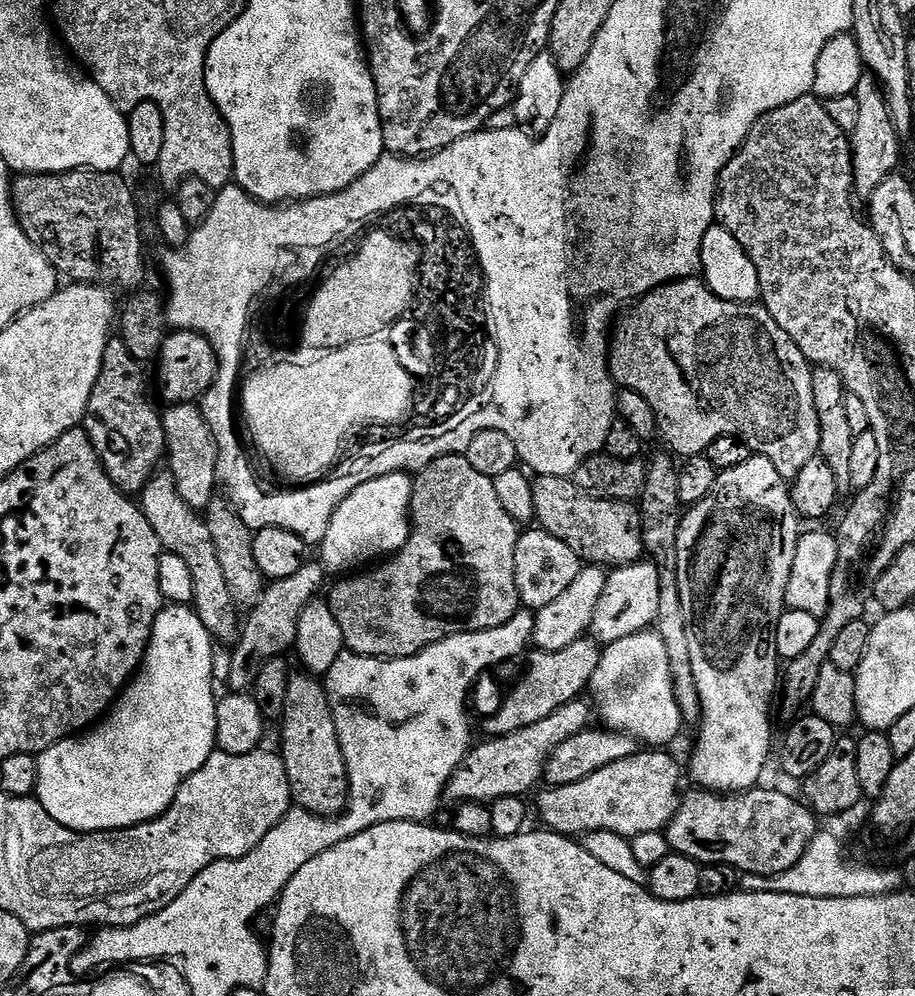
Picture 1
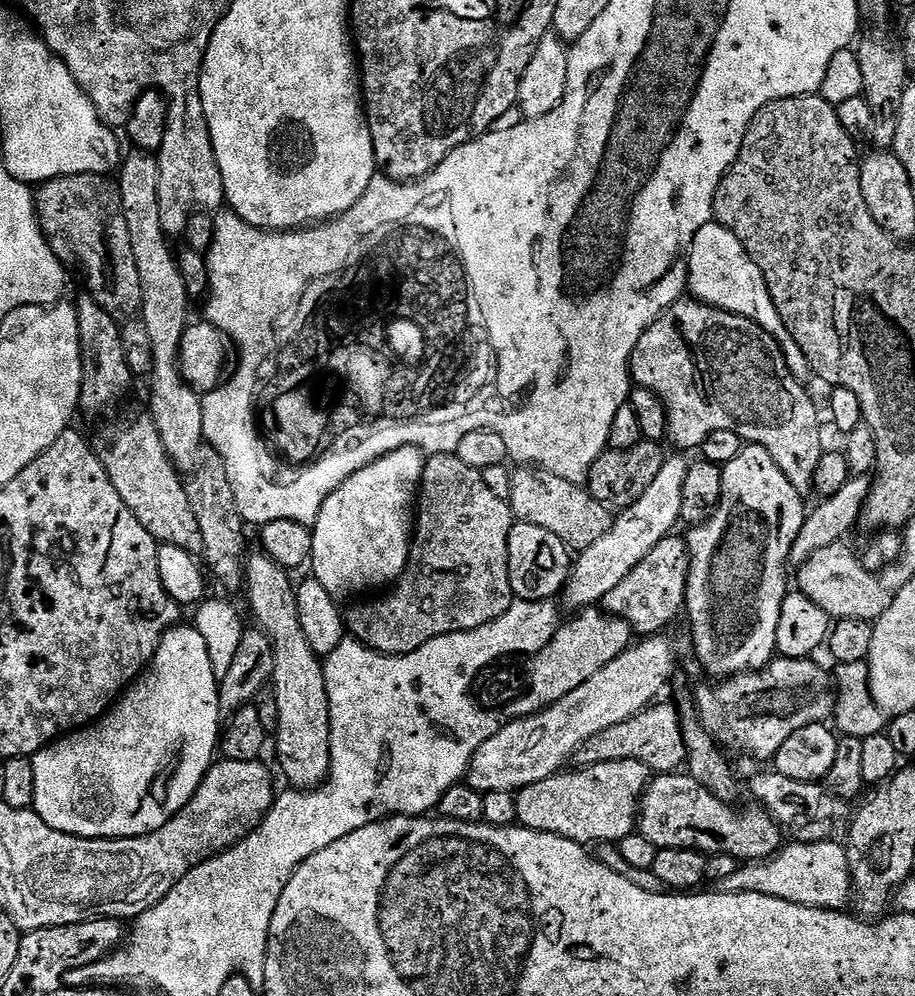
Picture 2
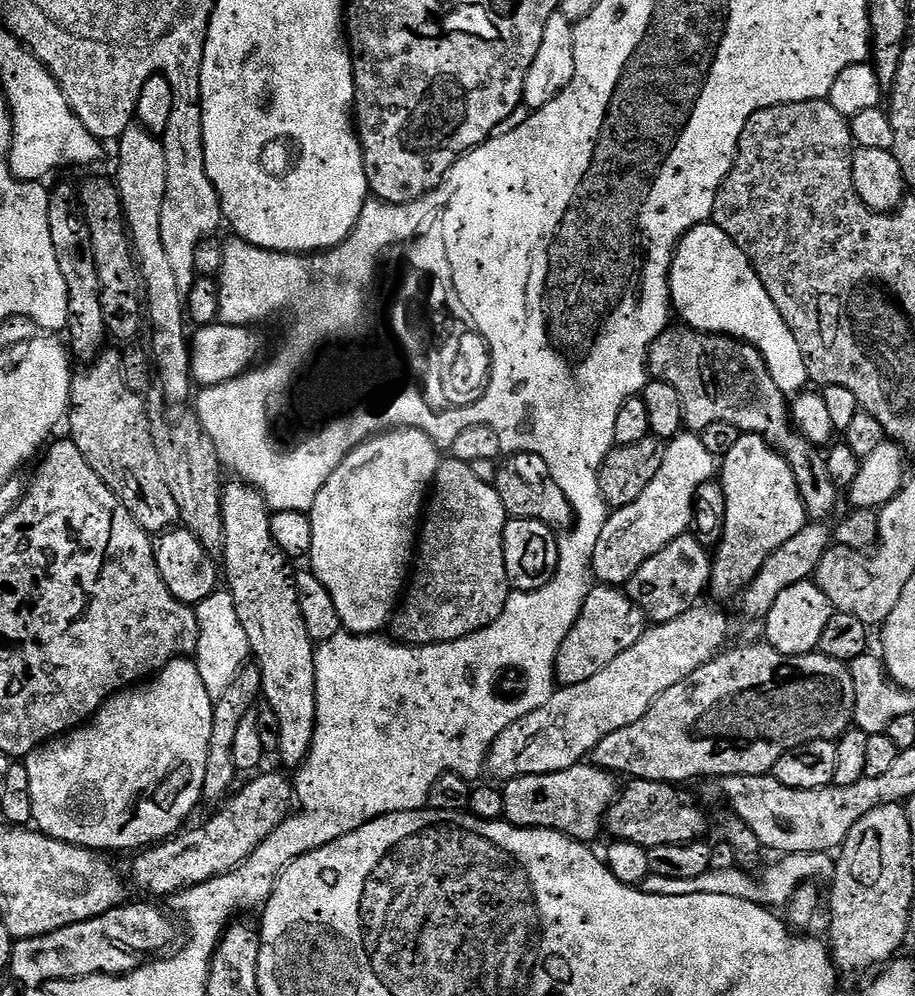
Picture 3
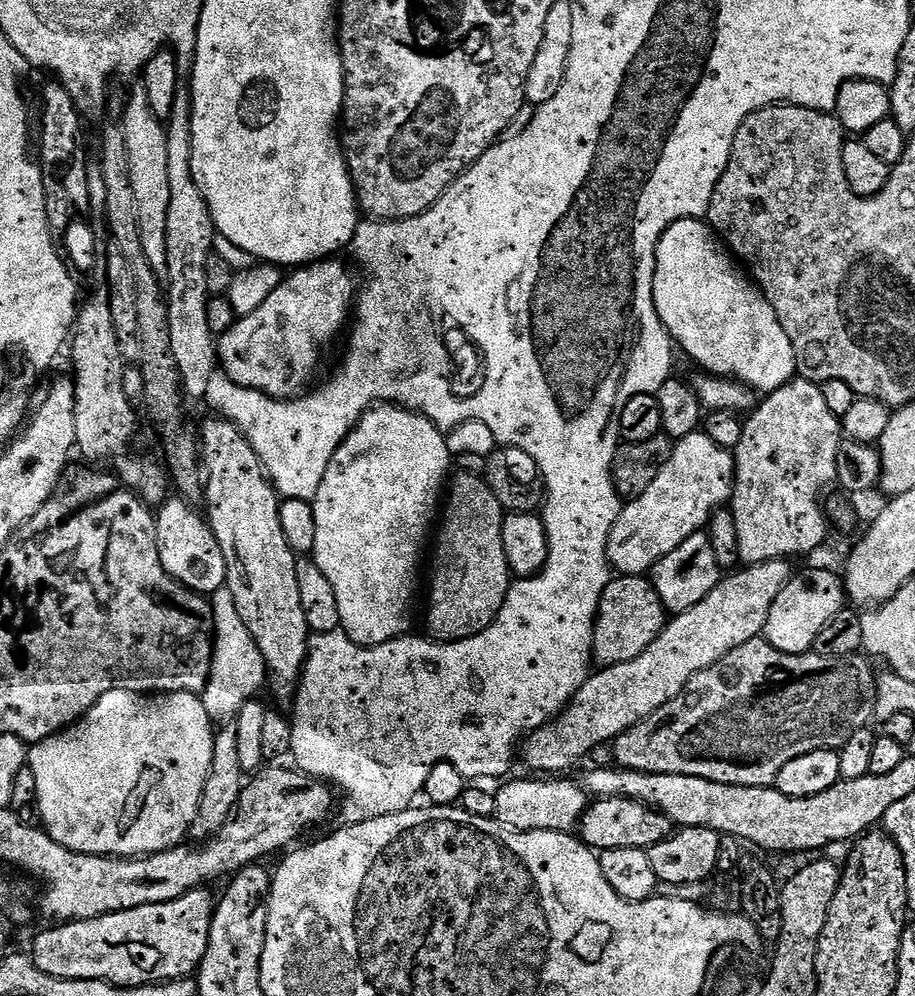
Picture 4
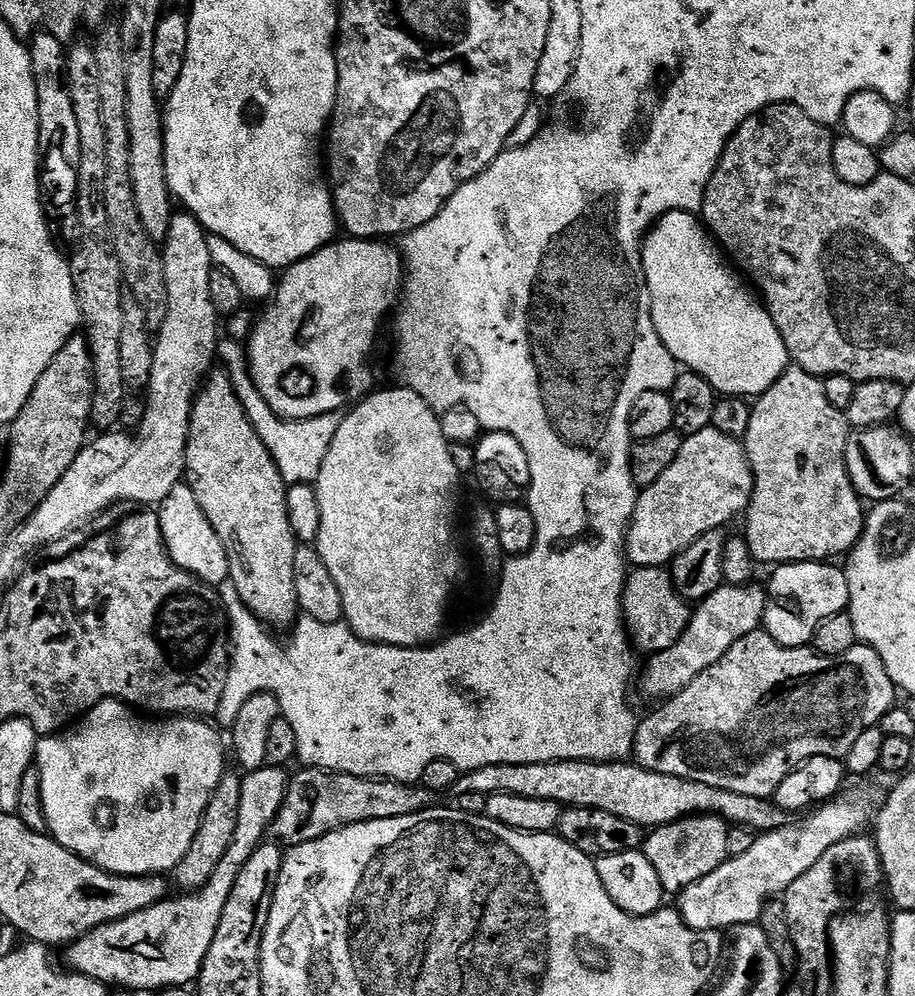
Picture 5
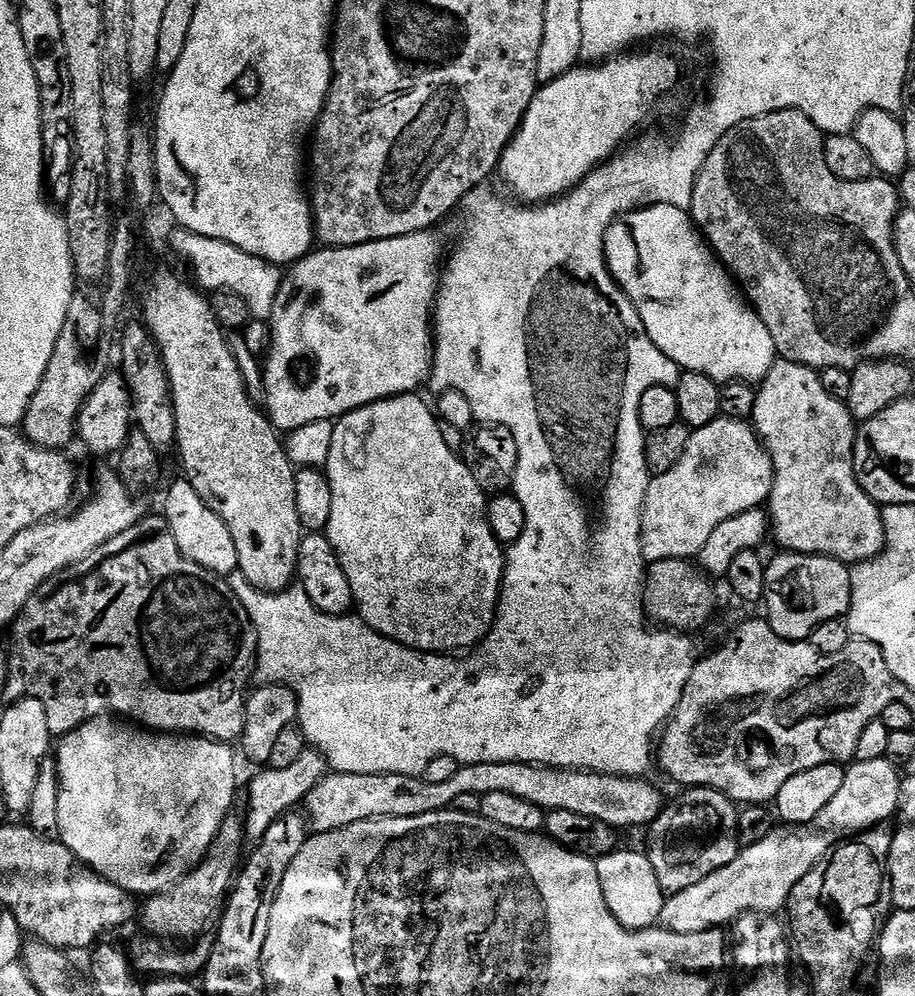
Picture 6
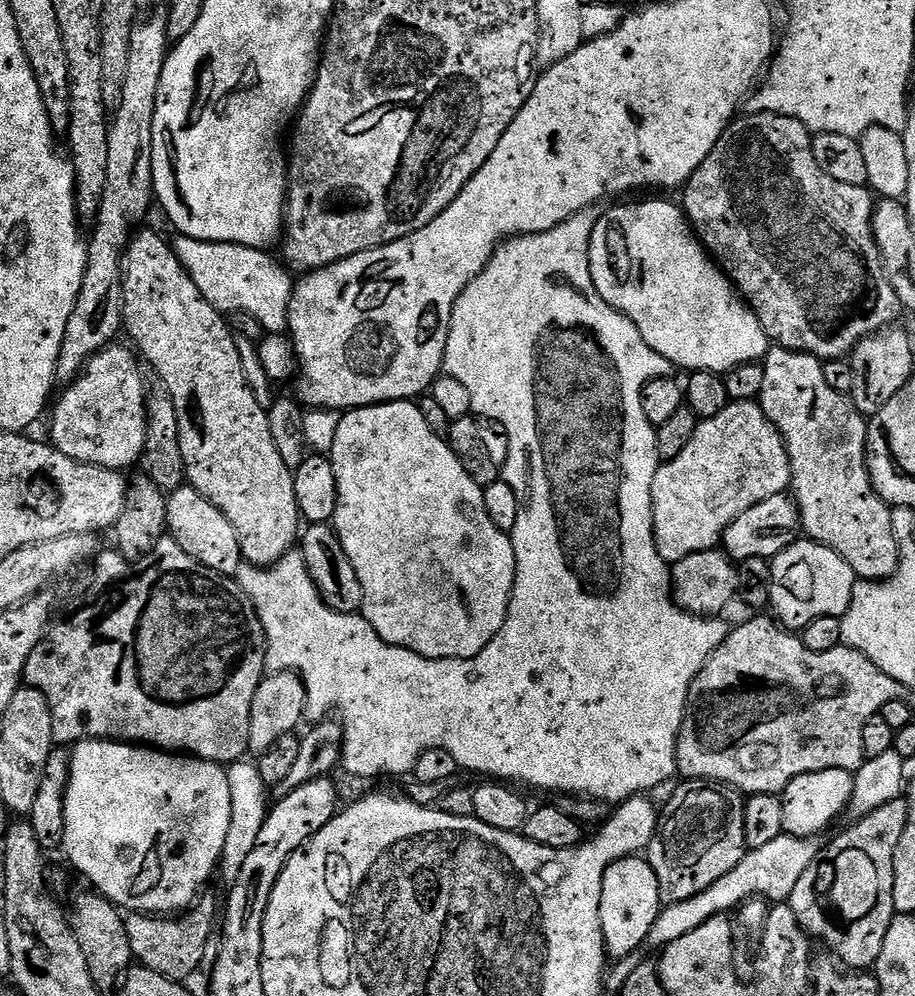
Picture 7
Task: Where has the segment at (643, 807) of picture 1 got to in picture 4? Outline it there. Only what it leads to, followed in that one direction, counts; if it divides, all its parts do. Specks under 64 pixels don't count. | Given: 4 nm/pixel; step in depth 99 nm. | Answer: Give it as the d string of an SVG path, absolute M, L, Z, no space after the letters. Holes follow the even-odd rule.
M532 778L536 780L512 780L509 779L507 782L509 784L504 784L501 786L501 788L497 787L495 789L496 793L496 815L495 819L500 824L505 824L507 828L513 828L515 832L566 832L571 833L573 829L577 827L580 823L580 819L584 816L584 811L587 810L589 803L590 803L590 797L587 792L584 791L583 787L579 783L574 784L570 780L564 780L568 778Z

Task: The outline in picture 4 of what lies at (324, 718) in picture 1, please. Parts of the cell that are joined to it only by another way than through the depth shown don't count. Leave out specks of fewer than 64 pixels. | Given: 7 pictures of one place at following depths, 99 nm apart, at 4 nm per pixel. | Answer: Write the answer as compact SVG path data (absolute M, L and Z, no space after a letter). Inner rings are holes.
M212 418L199 425L200 443L202 445L202 471L206 477L204 500L208 504L206 519L212 527L214 538L218 538L218 546L222 546L222 558L226 558L228 582L226 587L234 594L234 606L238 610L238 618L250 630L256 640L258 650L264 659L266 684L280 700L291 701L299 686L304 664L308 661L308 645L310 633L306 614L302 610L302 597L298 595L298 574L296 573L295 552L286 542L286 534L282 534L282 521L278 519L281 497L272 486L268 473L264 471L258 454L254 454L254 446L238 430L236 424L223 418Z

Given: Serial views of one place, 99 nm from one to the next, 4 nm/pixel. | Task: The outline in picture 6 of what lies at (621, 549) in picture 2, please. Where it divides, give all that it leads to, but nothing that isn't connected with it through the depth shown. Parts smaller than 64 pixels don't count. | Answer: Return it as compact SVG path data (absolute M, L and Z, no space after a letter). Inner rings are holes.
M721 418L695 429L678 466L649 479L640 535L645 561L699 557L710 534L722 522L767 501L773 478L770 454L748 420Z

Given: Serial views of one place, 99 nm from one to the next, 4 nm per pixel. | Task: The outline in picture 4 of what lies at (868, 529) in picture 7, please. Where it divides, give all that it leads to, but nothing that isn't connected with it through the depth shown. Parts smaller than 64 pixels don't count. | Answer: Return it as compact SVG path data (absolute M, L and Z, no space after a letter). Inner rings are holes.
M793 378L786 386L767 393L744 420L742 442L734 449L736 478L730 507L738 526L740 559L745 565L765 564L767 560L793 558L799 552L812 552L824 544L830 533L825 505L820 495L836 484L842 420L822 398L820 385Z

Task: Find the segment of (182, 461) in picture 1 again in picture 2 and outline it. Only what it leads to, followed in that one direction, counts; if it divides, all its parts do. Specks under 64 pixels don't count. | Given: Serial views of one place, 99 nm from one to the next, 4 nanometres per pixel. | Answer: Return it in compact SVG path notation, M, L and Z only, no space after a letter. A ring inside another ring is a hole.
M132 150L123 157L118 169L118 187L122 198L122 214L126 218L126 230L130 230L130 246L134 250L134 262L138 262L138 278L142 278L142 306L138 313L146 330L150 330L150 346L154 346L154 366L150 383L152 389L148 392L148 408L158 434L168 445L168 455L177 461L188 460L201 451L204 431L202 430L202 400L201 393L196 392L184 380L180 372L180 343L184 330L190 323L186 284L179 273L179 266L171 248L169 237L162 230L162 218L158 218L158 190L160 189L160 162L151 152Z

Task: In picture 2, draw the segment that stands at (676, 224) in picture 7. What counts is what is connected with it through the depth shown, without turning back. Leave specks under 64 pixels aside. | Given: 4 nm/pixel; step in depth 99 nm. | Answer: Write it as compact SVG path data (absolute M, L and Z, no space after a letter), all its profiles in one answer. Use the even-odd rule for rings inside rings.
M715 222L702 226L692 239L692 246L686 253L688 261L687 291L695 299L710 307L721 308L722 311L741 315L742 318L752 319L762 330L766 330L780 344L786 364L801 381L807 381L807 376L813 375L810 362L806 362L806 354L802 354L802 346L794 342L794 338L786 330L774 302L770 298L770 290L766 286L766 278L758 266L754 266L754 258L746 254L742 242L726 230L726 226Z

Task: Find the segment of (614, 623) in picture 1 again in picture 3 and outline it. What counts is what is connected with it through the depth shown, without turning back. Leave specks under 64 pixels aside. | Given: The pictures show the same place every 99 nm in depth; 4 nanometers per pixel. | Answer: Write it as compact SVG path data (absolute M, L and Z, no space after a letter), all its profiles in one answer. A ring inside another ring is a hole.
M685 534L674 538L674 542L670 542L670 546L658 550L658 554L646 558L646 562L642 562L642 566L638 566L638 570L629 578L626 585L628 597L643 610L652 624L674 622L674 618L682 618L682 614L686 610L694 608L701 601L699 598L703 592L709 589L712 579L711 557L709 549L705 548L699 537Z

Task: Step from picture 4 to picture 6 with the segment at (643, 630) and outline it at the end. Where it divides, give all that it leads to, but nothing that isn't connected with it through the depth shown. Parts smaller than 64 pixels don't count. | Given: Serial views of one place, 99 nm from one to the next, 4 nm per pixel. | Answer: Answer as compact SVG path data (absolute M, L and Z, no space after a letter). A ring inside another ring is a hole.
M653 560L646 568L644 614L661 629L696 634L716 612L716 592L711 583L692 560Z

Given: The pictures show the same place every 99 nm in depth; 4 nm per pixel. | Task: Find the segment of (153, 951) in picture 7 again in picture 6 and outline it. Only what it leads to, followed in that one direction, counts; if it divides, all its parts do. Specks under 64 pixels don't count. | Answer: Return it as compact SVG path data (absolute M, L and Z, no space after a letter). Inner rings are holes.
M230 814L222 822L210 850L202 858L202 862L197 868L191 868L188 874L178 882L174 882L166 890L157 892L155 896L149 896L143 901L142 907L138 912L139 923L144 923L144 928L149 937L159 938L165 942L180 942L176 940L195 941L203 937L208 927L215 925L219 921L228 897L234 887L234 881L242 867L242 861L246 856L246 837L244 835L244 825L241 817Z

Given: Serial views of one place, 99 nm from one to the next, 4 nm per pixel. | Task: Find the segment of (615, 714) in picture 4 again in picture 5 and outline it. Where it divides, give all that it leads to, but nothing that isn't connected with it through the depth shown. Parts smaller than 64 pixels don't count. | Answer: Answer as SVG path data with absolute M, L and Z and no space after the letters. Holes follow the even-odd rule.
M756 582L742 586L724 584L695 605L690 626L682 638L670 646L670 650L653 652L647 657L648 665L645 668L643 665L639 680L641 690L650 699L656 700L652 702L663 702L676 696L683 688L690 686L690 682L694 682L702 670L710 670L710 666L714 666L714 662L718 662L718 658L722 658L722 654L726 654L726 650L730 650L738 638L746 638L746 634L761 631L768 593L758 585Z

